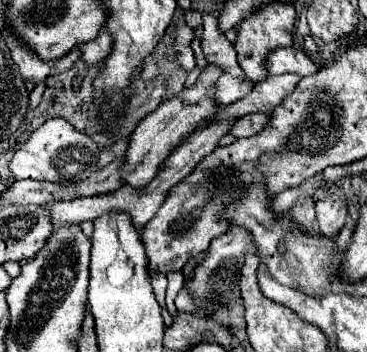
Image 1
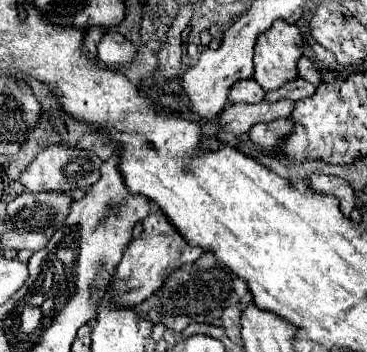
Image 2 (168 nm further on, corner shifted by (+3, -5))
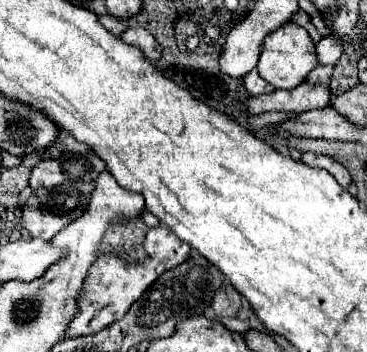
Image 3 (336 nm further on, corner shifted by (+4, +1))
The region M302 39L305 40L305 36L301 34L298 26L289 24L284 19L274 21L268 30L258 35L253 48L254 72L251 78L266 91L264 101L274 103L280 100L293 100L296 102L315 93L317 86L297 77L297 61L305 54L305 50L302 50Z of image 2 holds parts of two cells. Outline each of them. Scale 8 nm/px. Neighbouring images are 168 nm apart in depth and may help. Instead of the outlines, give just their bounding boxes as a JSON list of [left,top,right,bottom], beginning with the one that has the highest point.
[[251,19,305,92],[264,77,317,103]]

